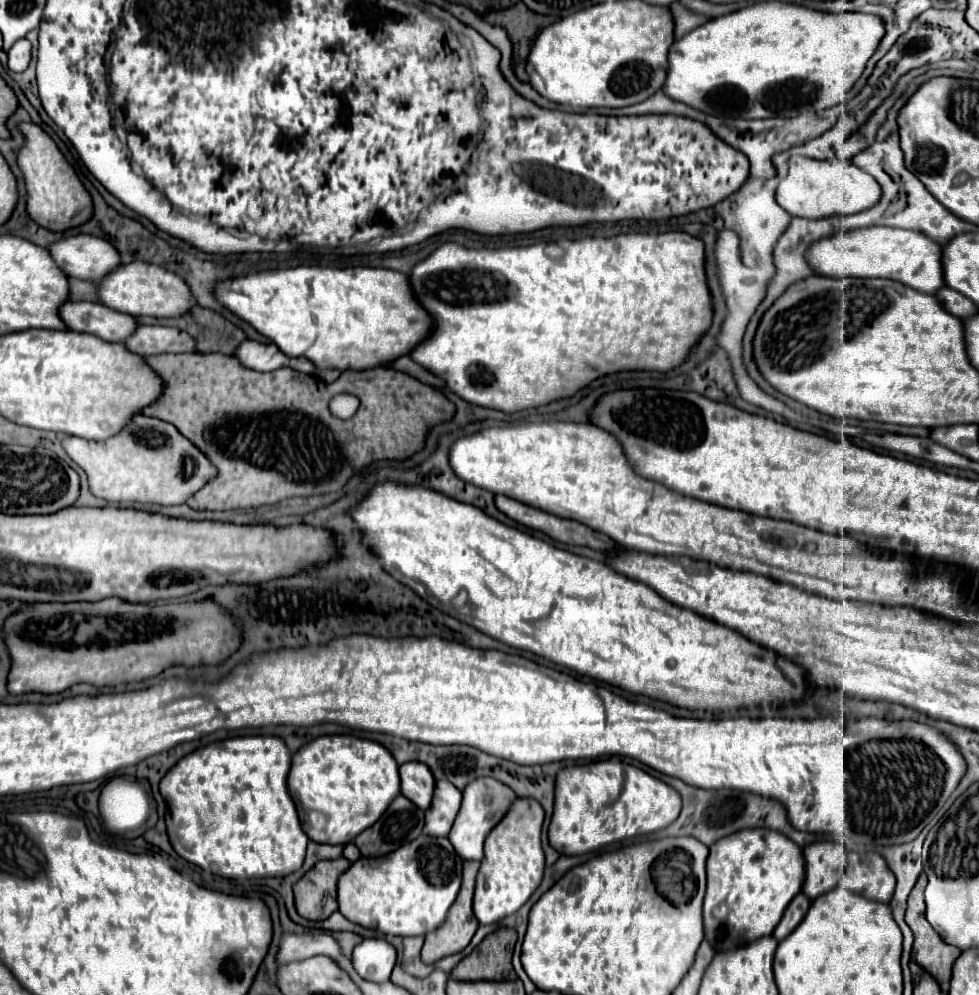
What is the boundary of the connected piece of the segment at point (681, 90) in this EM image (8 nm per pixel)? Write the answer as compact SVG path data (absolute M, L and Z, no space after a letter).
M759 1L753 5L747 5L739 11L733 11L729 15L717 17L707 21L705 25L693 29L691 33L687 33L683 39L675 41L669 49L669 71L665 77L665 83L661 87L661 91L669 97L675 99L679 103L685 103L697 111L703 111L707 115L715 115L715 117L731 117L731 119L767 119L767 117L795 117L803 111L821 111L821 109L829 109L835 107L837 103L843 103L847 99L847 91L853 87L853 83L861 77L865 63L869 61L869 57L873 55L873 51L877 49L881 37L885 35L885 27L881 23L879 17L869 15L869 13L821 13L821 11L813 11L801 5L791 5L791 3L783 3L783 1Z

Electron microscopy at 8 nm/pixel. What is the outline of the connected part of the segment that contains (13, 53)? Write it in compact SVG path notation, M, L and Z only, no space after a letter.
M19 39L9 49L9 69L11 71L25 71L31 61L31 43L27 39Z

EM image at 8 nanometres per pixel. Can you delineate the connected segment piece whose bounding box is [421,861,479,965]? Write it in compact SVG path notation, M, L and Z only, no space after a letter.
M479 861L463 863L463 887L459 891L459 899L455 899L455 903L451 905L445 923L439 929L425 935L425 945L421 949L423 963L431 965L447 955L459 953L473 939L479 927L471 909L477 871L479 871Z

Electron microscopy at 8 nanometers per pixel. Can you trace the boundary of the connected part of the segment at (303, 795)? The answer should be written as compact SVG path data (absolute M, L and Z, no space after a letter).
M325 735L303 745L293 755L293 765L289 771L289 793L297 807L301 827L309 839L315 843L347 845L363 829L371 827L375 819L389 807L389 803L401 793L399 791L399 765L393 755L379 743L369 739L359 739L353 735Z

